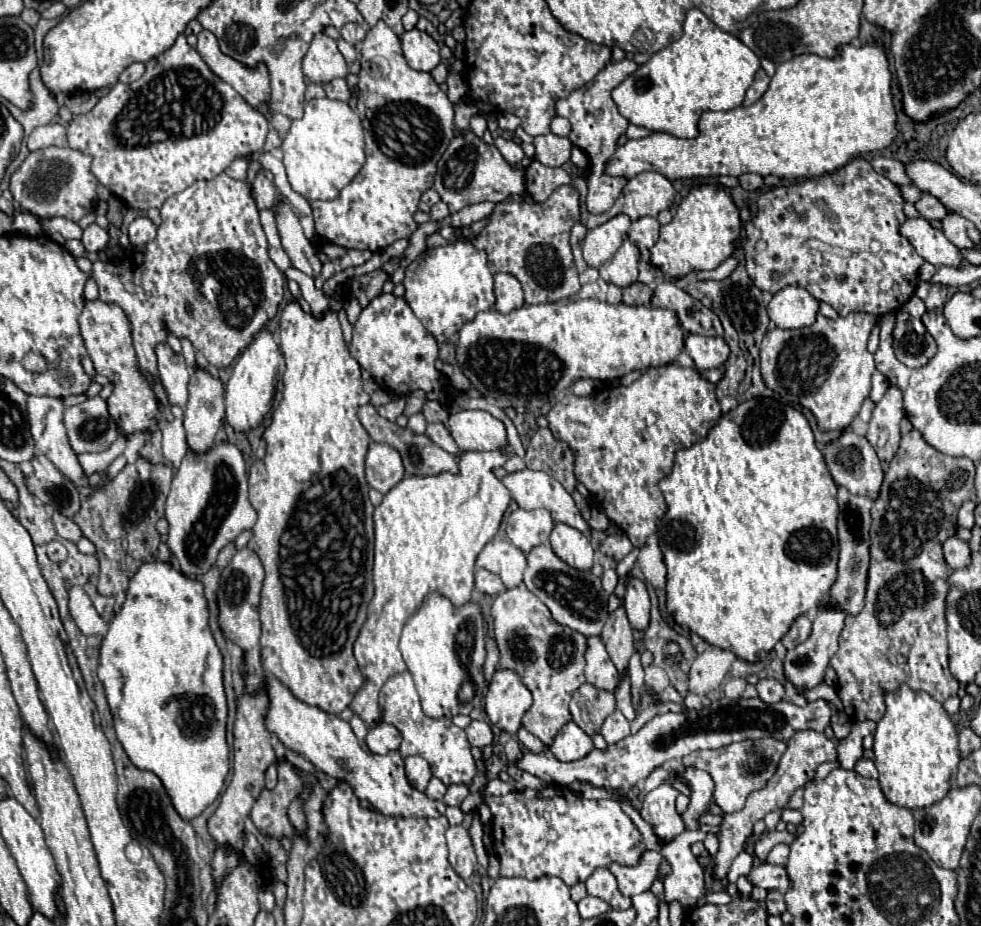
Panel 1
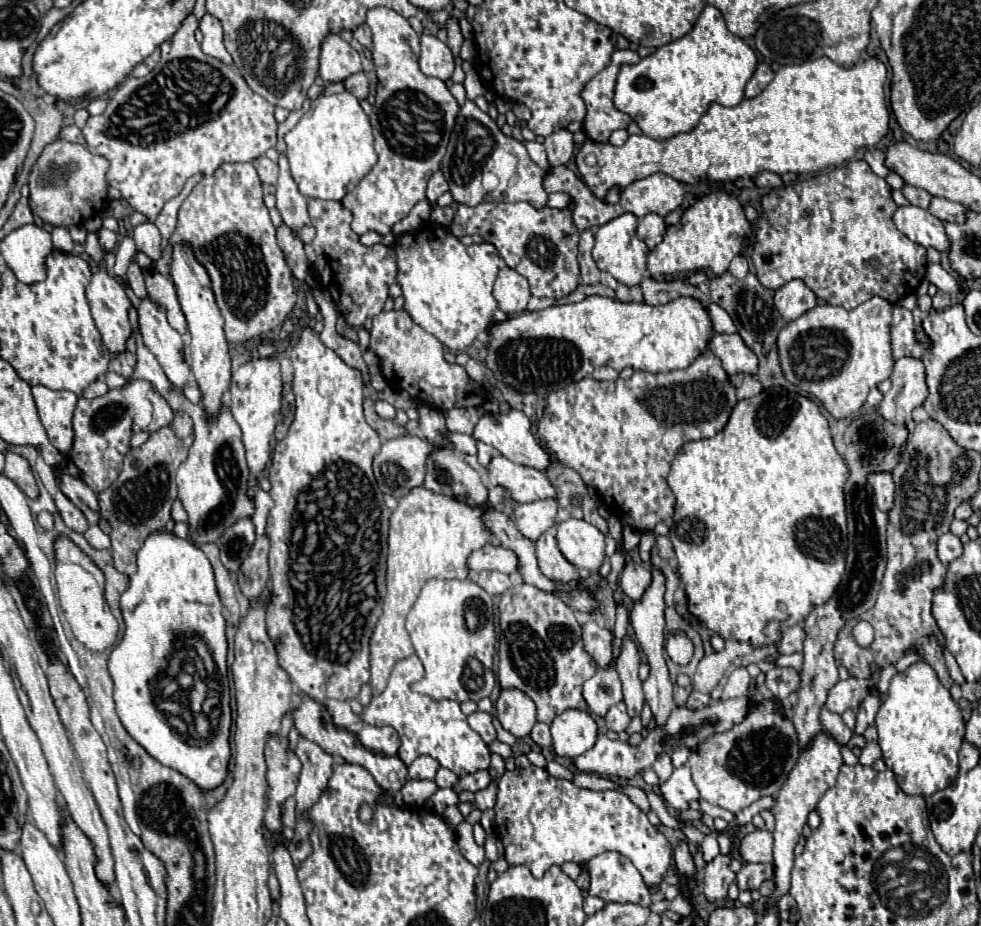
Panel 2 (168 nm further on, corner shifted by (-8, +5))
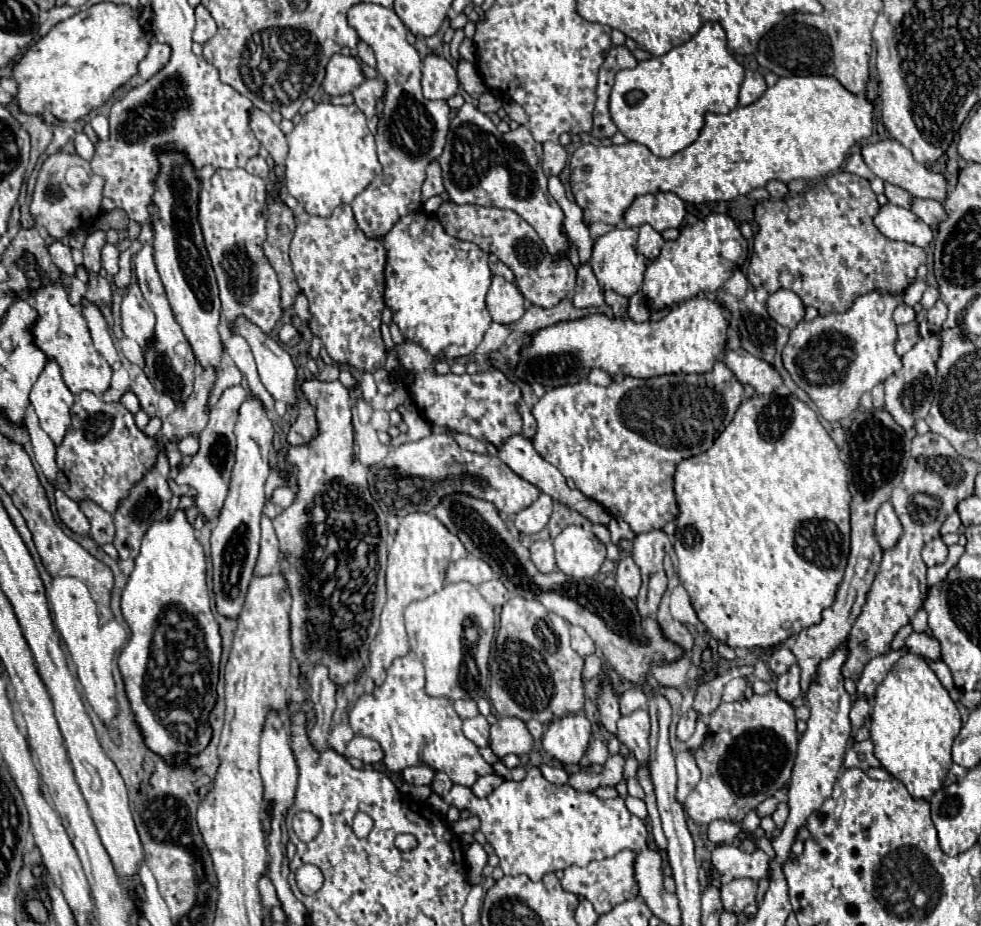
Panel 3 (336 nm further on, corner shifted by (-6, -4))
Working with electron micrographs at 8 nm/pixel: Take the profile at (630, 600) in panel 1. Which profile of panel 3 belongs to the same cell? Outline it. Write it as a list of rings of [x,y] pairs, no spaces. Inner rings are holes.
[[[625,555],[619,561],[617,571],[615,571],[615,581],[617,581],[617,585],[625,597],[629,597],[629,599],[637,597],[637,593],[641,589],[641,573],[629,555]]]

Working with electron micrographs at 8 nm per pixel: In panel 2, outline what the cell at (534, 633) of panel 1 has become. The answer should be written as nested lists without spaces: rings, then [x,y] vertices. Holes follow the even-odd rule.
[[[529,584],[513,586],[501,596],[499,624],[497,680],[503,690],[523,690],[537,706],[537,720],[545,724],[551,724],[557,714],[569,708],[587,710],[581,688],[583,682],[597,672],[597,668],[583,648],[581,626],[573,610],[559,596]]]

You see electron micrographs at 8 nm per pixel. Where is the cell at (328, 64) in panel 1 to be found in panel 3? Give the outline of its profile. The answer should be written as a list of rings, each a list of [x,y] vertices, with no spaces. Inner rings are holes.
[[[337,53],[327,63],[323,89],[327,95],[345,95],[345,93],[351,93],[355,87],[359,87],[363,81],[365,81],[365,75],[357,59]]]

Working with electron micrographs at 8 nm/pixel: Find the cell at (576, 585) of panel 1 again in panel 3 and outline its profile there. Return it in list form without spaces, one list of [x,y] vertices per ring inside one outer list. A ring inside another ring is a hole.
[[[535,541],[531,543],[529,549],[531,549],[531,559],[541,573],[551,573],[557,569],[551,541]]]

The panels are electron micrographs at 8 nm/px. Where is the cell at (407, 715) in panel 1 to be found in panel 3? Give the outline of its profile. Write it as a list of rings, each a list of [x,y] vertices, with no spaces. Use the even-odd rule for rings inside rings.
[[[409,653],[401,659],[395,659],[387,671],[385,683],[381,687],[377,687],[373,691],[373,695],[361,695],[359,701],[353,705],[353,709],[349,713],[349,725],[355,731],[355,735],[371,737],[381,743],[381,747],[385,751],[383,763],[389,771],[403,773],[403,769],[407,769],[407,767],[427,763],[429,767],[433,767],[433,771],[447,773],[455,785],[471,787],[479,777],[493,773],[493,767],[481,757],[477,745],[463,735],[463,731],[461,731],[463,721],[457,715],[457,711],[453,709],[453,703],[449,699],[425,695],[423,687],[425,687],[425,669],[423,669],[423,663],[417,659],[417,655]]]

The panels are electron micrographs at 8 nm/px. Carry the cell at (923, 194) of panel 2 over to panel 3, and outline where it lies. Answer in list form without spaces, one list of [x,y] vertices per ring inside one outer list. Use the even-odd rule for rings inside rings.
[[[885,183],[885,195],[887,195],[887,199],[889,199],[893,205],[911,209],[911,199],[913,199],[913,197],[911,197],[905,189],[901,189],[901,187],[897,187],[897,185],[891,185],[891,183]]]

